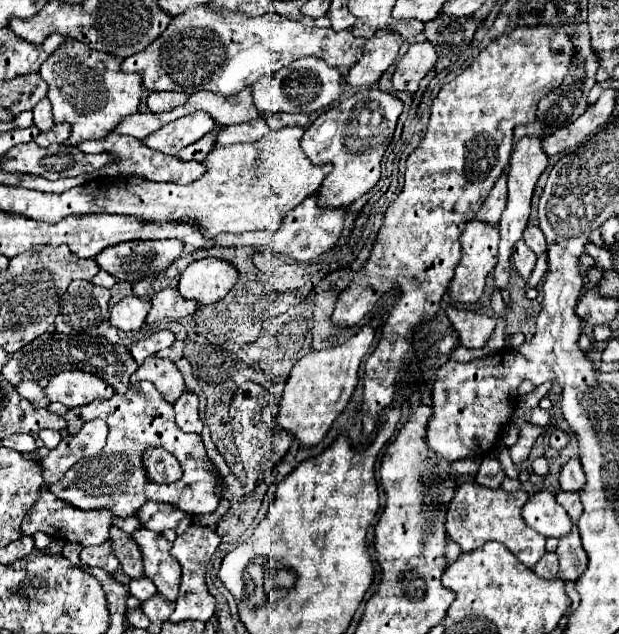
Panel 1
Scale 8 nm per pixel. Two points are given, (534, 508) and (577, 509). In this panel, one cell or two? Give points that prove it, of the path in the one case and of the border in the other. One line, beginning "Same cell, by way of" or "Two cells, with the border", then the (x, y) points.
Two cells, with the border (555, 491), (556, 500), (565, 508), (565, 511), (567, 511), (569, 517), (571, 517), (571, 519), (575, 523)

